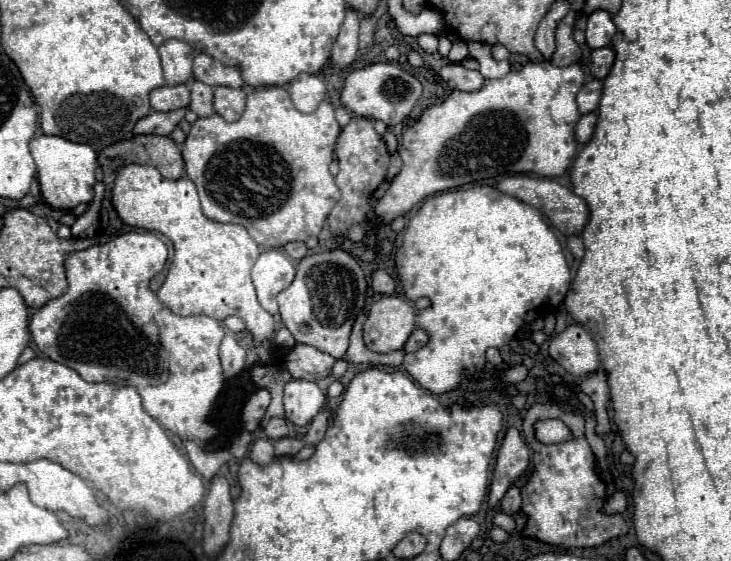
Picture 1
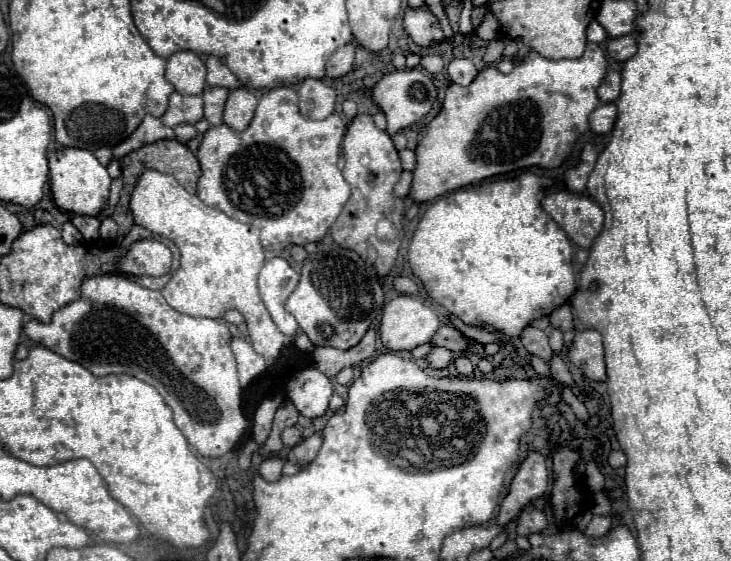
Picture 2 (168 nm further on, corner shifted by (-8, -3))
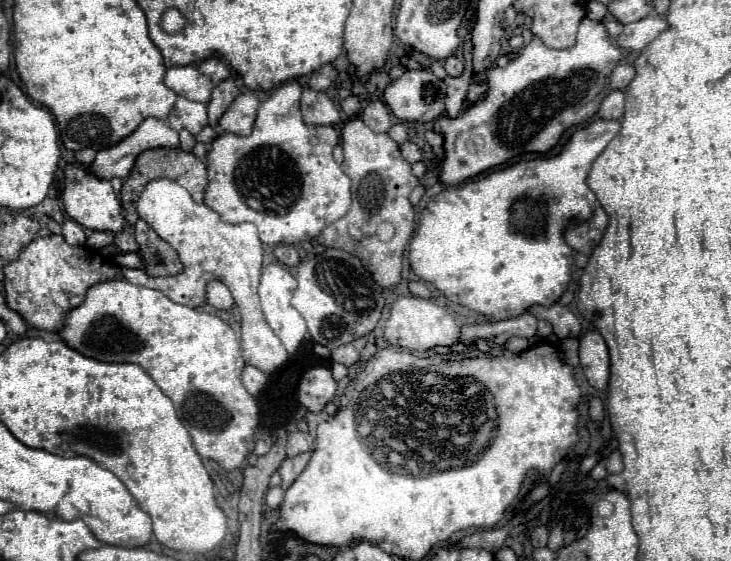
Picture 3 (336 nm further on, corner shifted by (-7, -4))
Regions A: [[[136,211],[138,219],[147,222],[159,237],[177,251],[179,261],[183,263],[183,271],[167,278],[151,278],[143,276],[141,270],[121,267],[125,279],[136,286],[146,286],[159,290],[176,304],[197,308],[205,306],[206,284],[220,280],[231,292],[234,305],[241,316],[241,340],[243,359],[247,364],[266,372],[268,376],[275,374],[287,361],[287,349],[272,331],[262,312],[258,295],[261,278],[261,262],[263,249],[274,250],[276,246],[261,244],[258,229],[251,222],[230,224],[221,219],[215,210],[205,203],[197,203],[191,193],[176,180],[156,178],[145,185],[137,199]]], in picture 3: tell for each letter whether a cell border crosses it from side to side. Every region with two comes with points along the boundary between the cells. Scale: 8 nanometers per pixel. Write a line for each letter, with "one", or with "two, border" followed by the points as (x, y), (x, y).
A: one

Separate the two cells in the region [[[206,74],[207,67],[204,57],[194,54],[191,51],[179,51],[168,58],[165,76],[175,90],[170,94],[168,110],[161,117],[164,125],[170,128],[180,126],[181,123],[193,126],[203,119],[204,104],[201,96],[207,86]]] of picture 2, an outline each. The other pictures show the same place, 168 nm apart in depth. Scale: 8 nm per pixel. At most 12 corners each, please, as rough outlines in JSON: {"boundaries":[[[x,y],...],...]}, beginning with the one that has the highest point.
{"boundaries":[[[179,51],[165,76],[181,95],[202,96],[204,57]],[[173,91],[161,117],[167,127],[195,125],[204,117],[201,96]]]}

